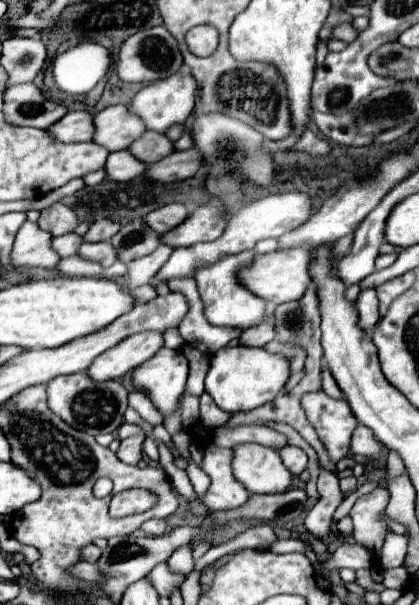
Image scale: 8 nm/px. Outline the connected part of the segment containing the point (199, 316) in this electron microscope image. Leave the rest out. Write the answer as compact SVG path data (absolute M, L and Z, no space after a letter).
M193 278L171 280L167 282L171 292L179 292L187 298L189 312L185 314L183 322L179 324L179 332L187 344L195 346L205 356L213 356L217 350L225 348L233 338L239 338L239 330L233 328L219 328L211 326L203 316L203 302L197 292L197 284Z

